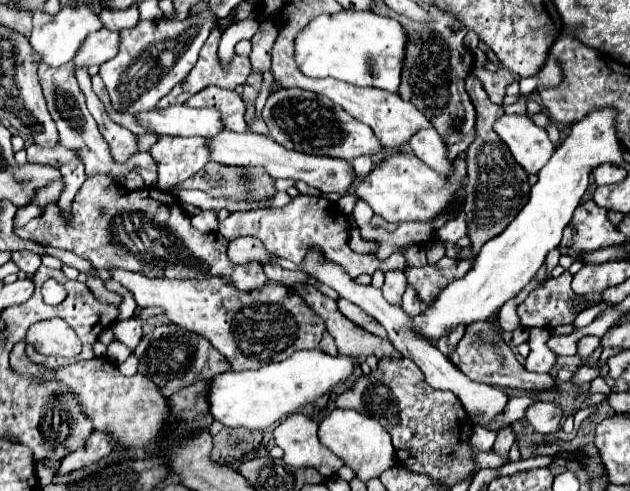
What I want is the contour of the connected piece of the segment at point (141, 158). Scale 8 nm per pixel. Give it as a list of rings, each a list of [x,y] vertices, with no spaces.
[[[68,62],[68,64],[58,66],[58,68],[42,64],[38,68],[38,78],[40,78],[40,86],[42,86],[42,92],[44,92],[44,98],[46,98],[48,112],[52,116],[52,120],[56,122],[56,126],[58,126],[60,144],[66,146],[66,148],[74,148],[74,150],[76,150],[76,146],[80,148],[80,156],[84,160],[88,178],[94,176],[94,174],[114,174],[114,176],[128,174],[128,172],[132,172],[132,164],[136,164],[138,168],[156,170],[156,164],[154,164],[150,152],[138,152],[136,156],[132,156],[132,160],[128,160],[128,164],[116,164],[112,160],[112,156],[108,152],[108,146],[104,144],[104,138],[100,136],[96,120],[92,120],[92,114],[86,108],[84,94],[78,88],[78,82],[76,82],[76,76],[74,76],[74,62]]]

